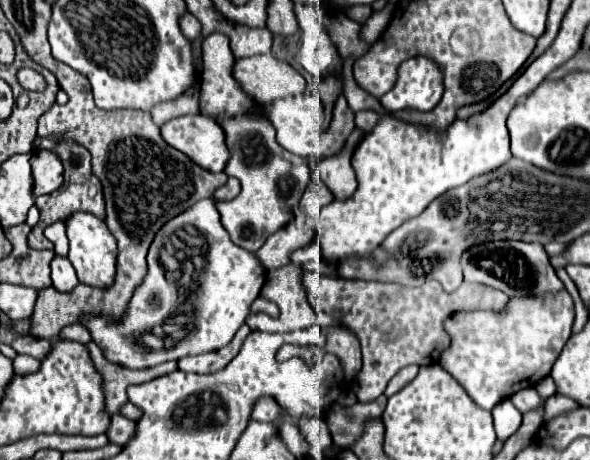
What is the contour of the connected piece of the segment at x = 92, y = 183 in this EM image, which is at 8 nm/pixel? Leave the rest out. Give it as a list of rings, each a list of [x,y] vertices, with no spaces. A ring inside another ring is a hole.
[[[52,134],[52,136],[36,136],[34,140],[34,148],[40,148],[40,150],[50,150],[54,152],[62,166],[64,166],[64,184],[54,190],[52,194],[46,194],[46,196],[38,196],[36,198],[36,206],[40,210],[40,222],[30,230],[28,234],[28,246],[34,248],[34,250],[52,250],[54,244],[50,240],[46,240],[44,236],[44,228],[50,226],[52,222],[58,222],[58,220],[66,220],[70,214],[78,212],[78,210],[84,210],[84,212],[92,212],[94,216],[98,218],[104,218],[104,196],[102,196],[102,184],[100,180],[92,174],[92,168],[90,168],[90,152],[80,146],[78,142],[74,140],[66,140],[64,136],[58,136],[58,134]]]

